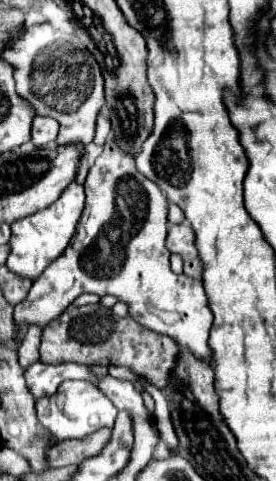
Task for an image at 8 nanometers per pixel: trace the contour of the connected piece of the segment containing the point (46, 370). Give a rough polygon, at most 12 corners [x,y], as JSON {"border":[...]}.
{"border":[[36,361],[24,371],[32,397],[54,395],[66,379],[94,381],[88,365]]}

